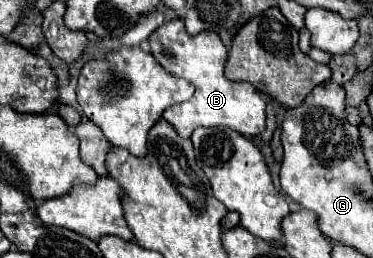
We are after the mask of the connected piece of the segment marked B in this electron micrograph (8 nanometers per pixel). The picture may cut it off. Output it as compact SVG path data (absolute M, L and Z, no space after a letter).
M175 18L161 24L149 36L149 42L151 54L169 74L195 84L195 94L191 100L171 106L163 112L163 118L175 128L181 138L191 138L193 130L199 126L227 126L243 136L259 136L265 130L265 98L251 84L239 84L225 78L223 70L227 60L227 48L215 32L201 32L197 36L189 36L185 32L185 24Z

